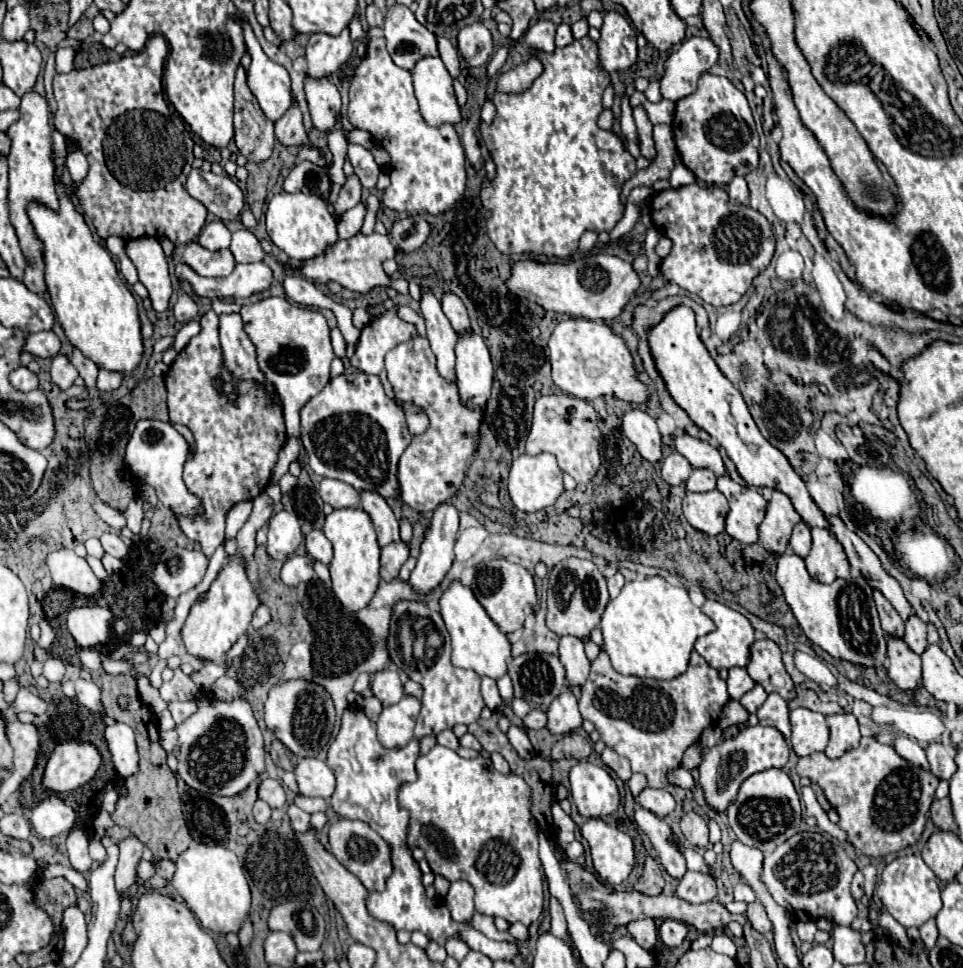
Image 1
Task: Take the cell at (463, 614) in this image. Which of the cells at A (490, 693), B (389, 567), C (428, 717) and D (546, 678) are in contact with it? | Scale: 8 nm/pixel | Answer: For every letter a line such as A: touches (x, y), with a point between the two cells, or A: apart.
A: touches (490, 677)
B: apart
C: touches (450, 647)
D: touches (507, 665)

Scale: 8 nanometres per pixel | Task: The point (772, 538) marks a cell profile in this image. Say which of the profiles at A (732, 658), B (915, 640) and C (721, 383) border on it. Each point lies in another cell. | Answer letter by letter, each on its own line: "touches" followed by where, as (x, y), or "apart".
A: apart
B: apart
C: touches (789, 500)

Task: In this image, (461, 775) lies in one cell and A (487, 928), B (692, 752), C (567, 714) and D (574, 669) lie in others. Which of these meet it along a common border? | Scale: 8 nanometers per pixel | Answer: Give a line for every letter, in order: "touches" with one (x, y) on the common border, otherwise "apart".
A: touches (484, 914)
B: apart
C: apart
D: apart

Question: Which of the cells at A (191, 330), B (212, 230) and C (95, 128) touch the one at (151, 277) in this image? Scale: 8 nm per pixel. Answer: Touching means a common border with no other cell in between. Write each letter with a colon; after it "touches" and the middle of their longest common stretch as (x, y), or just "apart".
A: apart
B: apart
C: touches (142, 236)

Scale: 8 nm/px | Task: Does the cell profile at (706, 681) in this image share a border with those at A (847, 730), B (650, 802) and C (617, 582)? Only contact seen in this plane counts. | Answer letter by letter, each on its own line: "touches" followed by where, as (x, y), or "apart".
A: apart
B: touches (655, 787)
C: apart

